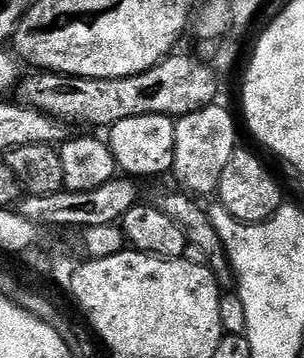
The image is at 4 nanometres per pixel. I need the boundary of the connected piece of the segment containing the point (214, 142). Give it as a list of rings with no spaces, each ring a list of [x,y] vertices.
[[[213,103],[185,117],[175,118],[175,123],[176,146],[171,176],[176,177],[180,184],[177,186],[189,195],[215,194],[222,171],[226,171],[226,163],[230,163],[238,148],[236,121],[231,111],[223,109],[220,103]]]

